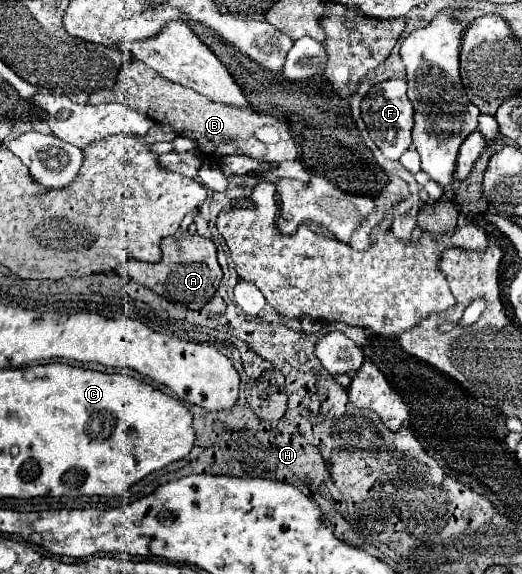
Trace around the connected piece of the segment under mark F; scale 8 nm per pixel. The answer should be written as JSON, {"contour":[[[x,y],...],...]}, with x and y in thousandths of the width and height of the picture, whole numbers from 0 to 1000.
{"contour":[[[755,136],[716,146],[693,178],[693,206],[709,223],[709,240],[743,279],[762,279],[789,251],[785,230],[793,220],[789,178],[778,167],[778,136]]]}

